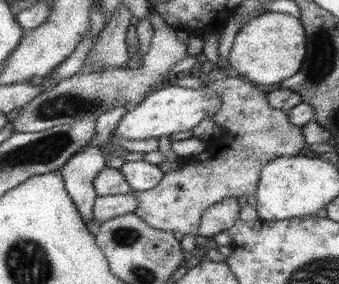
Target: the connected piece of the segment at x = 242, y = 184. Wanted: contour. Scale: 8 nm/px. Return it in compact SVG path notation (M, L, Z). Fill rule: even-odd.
M212 70L203 77L203 84L219 95L219 108L212 120L221 126L221 134L205 143L205 149L190 157L183 157L183 164L174 172L144 191L132 191L137 199L133 214L155 230L196 235L201 214L209 206L225 197L255 194L259 172L263 165L277 157L297 156L303 146L301 127L289 123L286 113L268 105L266 92L255 90L253 84L235 73Z

